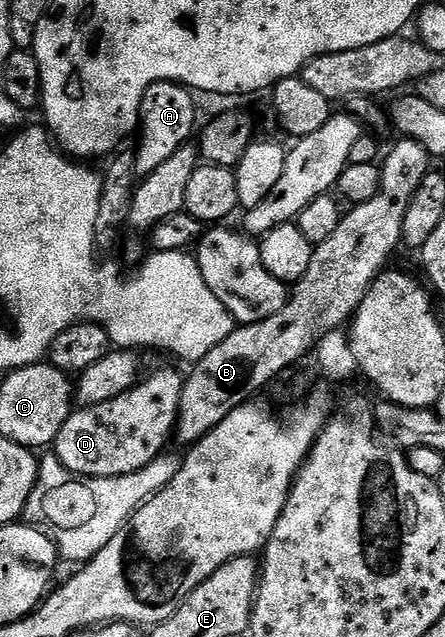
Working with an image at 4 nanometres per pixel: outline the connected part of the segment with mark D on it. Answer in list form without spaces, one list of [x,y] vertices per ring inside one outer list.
[[[158,370],[141,379],[137,386],[99,406],[75,409],[64,424],[52,450],[73,474],[89,478],[115,478],[134,474],[140,468],[152,464],[167,449],[166,441],[172,438],[178,424],[178,409],[184,378],[174,370]]]

